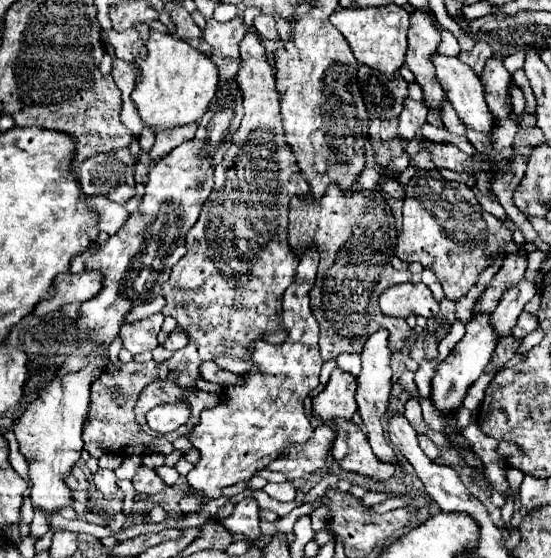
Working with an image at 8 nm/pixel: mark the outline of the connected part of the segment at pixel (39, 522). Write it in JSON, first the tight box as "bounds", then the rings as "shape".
{"bounds":[30,506,50,538],"shape":[[[34,506],[34,520],[32,520],[32,524],[30,524],[30,534],[32,536],[38,536],[38,538],[42,538],[48,530],[50,530],[50,522],[46,522],[46,514],[42,514],[42,510],[38,510],[36,506]]]}

